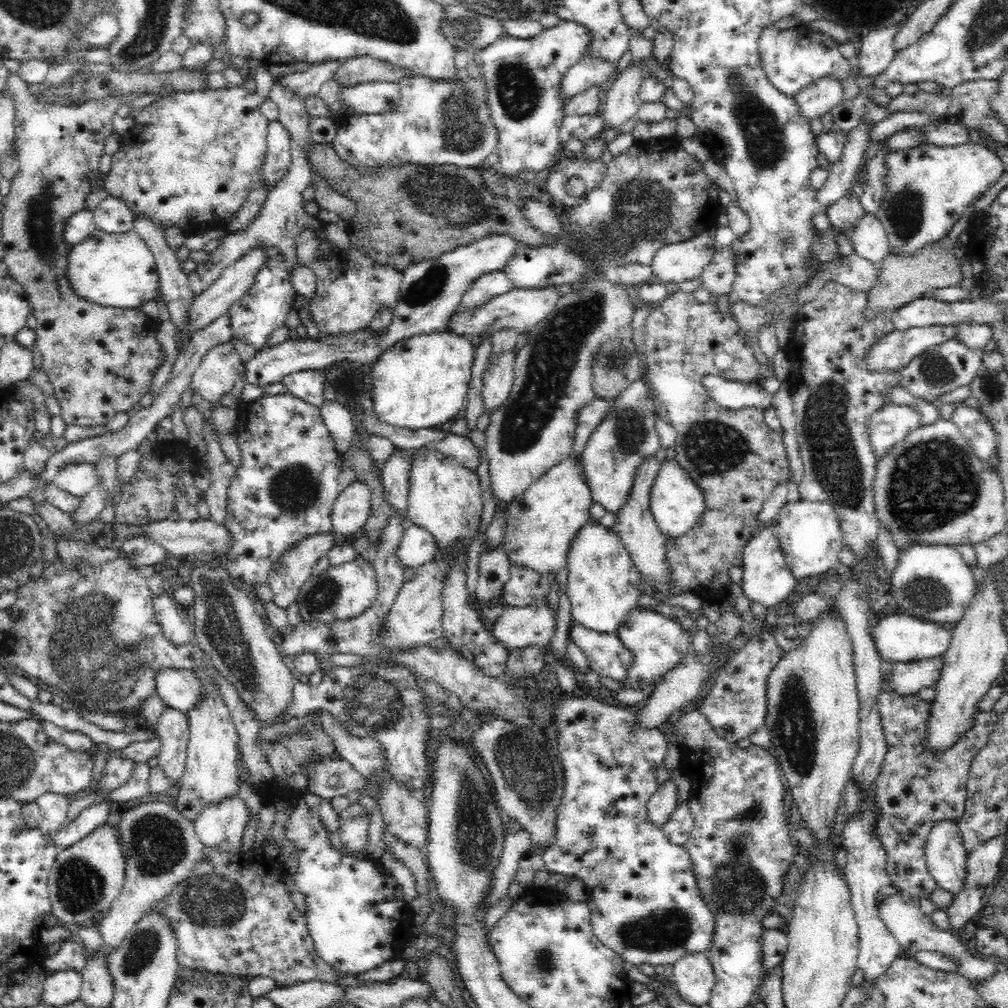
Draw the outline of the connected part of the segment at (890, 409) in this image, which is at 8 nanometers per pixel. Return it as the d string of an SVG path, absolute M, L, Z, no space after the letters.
M890 402L880 410L870 413L863 425L878 464L907 434L920 427L920 421L919 414L911 408Z

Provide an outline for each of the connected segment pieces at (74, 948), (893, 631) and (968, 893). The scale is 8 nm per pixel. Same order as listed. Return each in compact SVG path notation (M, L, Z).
M68 939L62 943L58 952L46 957L39 967L45 973L59 970L76 970L82 973L86 962L84 947Z
M897 612L876 620L872 628L876 647L884 660L892 662L911 662L930 658L941 658L952 642L952 627L939 623L918 620L908 612Z
M963 888L954 897L952 904L945 908L951 928L960 931L982 910L983 895L984 888Z

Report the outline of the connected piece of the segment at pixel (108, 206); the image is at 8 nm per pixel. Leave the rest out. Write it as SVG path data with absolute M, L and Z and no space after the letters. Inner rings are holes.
M107 197L93 212L97 229L106 233L122 233L135 229L135 219L126 205L120 200Z

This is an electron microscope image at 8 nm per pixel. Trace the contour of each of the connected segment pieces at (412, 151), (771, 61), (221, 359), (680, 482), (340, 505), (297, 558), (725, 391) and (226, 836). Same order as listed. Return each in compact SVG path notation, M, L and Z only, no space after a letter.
M460 69L455 77L435 79L426 75L412 74L399 83L399 99L390 111L362 114L351 112L341 115L336 120L337 133L332 139L331 147L340 159L360 167L373 169L392 161L413 162L422 165L454 165L476 168L490 154L497 152L498 129L494 124L486 97L486 83L483 77L474 78L466 69Z
M770 25L760 36L758 52L761 54L763 71L770 82L788 97L798 95L809 84L830 77L838 82L854 78L860 80L860 69L850 64L840 53L840 43L821 31L813 31L807 25L778 29Z
M230 341L218 344L210 348L199 362L189 386L204 400L219 403L222 396L230 394L242 368L244 362Z
M665 460L656 475L650 492L650 510L662 534L680 538L700 521L706 510L706 497L698 483L675 460Z
M354 481L337 496L334 501L330 519L332 533L357 533L363 528L371 513L371 492L366 483Z
M332 533L307 536L300 539L295 545L279 554L277 561L274 561L269 568L267 585L271 589L271 601L280 608L286 610L290 604L294 604L299 588L312 576L312 567L316 561L328 552L335 544Z
M720 375L705 376L702 384L711 400L723 409L740 410L746 406L759 409L770 408L773 395L766 392L758 382L738 382L722 378Z
M236 795L204 804L191 823L195 835L204 846L218 846L223 851L230 851L240 848L249 816L249 808Z

